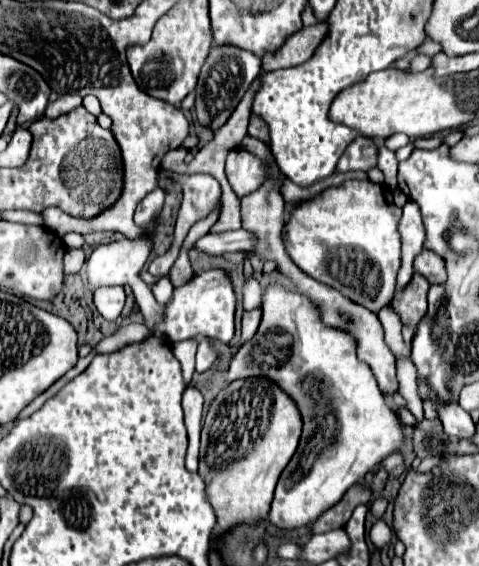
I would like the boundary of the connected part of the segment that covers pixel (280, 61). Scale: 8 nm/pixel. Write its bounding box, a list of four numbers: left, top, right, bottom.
[262,22,328,70]

